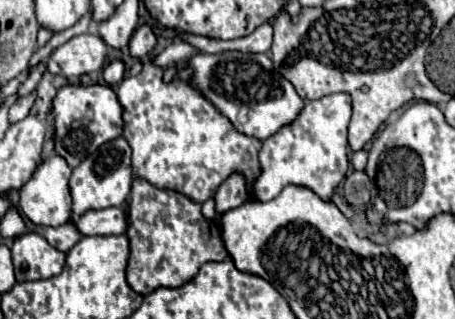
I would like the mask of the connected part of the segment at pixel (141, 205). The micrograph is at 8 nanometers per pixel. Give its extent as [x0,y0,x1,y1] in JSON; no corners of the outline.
[125,177,229,295]

